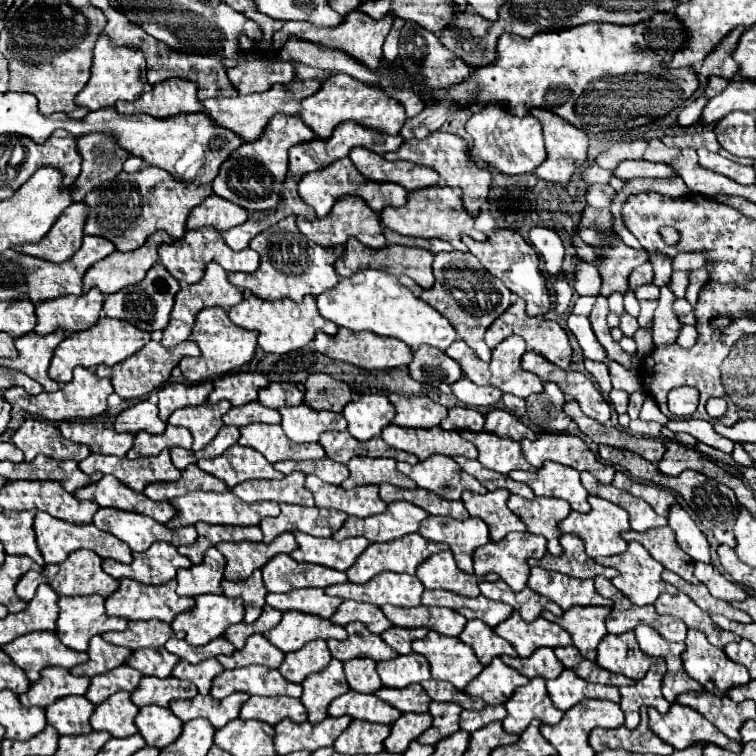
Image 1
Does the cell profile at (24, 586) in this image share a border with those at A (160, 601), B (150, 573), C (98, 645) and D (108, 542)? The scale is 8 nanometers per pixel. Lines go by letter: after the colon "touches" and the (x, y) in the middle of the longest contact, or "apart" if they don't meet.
A: touches (115, 591)
B: touches (108, 573)
C: apart
D: touches (75, 551)

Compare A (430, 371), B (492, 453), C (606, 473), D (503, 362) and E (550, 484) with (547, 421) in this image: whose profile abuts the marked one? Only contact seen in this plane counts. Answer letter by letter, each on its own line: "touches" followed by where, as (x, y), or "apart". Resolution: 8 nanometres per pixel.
A: apart
B: apart
C: touches (554, 432)
D: touches (537, 392)
E: apart

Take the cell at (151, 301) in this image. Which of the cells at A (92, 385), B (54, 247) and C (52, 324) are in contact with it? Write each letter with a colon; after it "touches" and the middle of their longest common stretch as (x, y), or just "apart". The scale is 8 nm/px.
A: apart
B: apart
C: touches (102, 304)

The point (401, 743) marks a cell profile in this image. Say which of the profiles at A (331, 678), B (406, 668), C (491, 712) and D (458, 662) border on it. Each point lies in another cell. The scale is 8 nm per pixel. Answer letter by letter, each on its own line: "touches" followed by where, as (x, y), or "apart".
A: apart
B: apart
C: apart
D: apart

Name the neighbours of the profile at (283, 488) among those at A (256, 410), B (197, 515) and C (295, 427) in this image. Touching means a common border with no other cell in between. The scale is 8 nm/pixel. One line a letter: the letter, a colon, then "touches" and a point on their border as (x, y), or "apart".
A: apart
B: touches (252, 502)
C: apart

